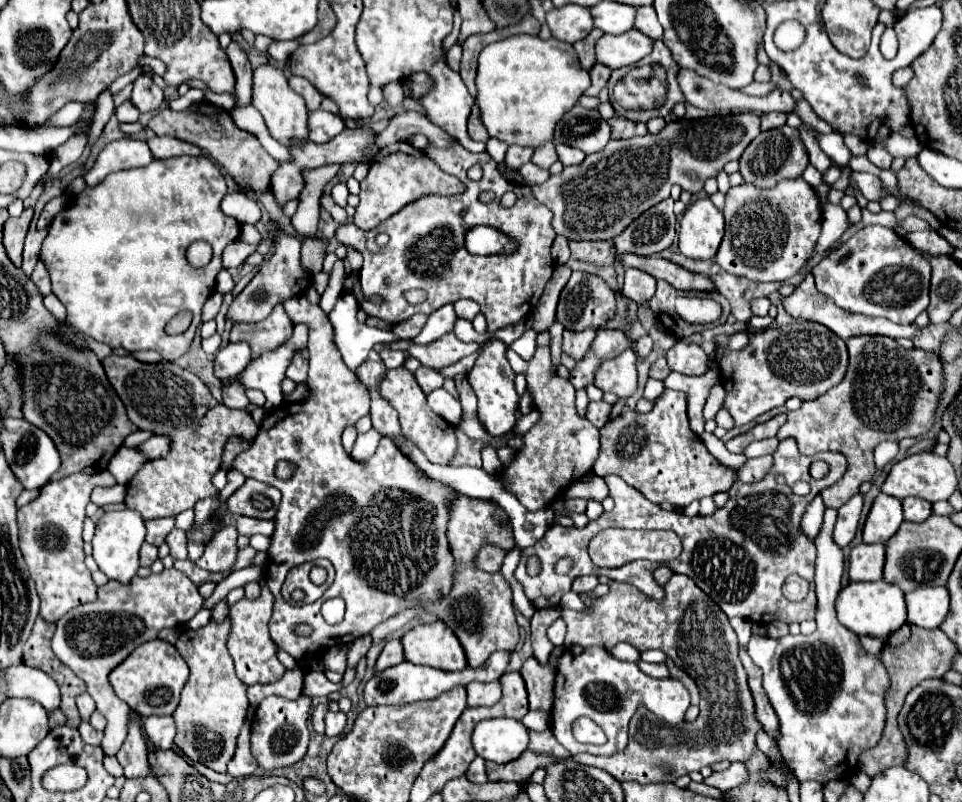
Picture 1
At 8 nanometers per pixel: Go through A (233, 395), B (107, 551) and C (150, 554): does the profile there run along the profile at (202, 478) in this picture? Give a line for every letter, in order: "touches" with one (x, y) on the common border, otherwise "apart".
A: touches (232, 407)
B: touches (137, 511)
C: apart

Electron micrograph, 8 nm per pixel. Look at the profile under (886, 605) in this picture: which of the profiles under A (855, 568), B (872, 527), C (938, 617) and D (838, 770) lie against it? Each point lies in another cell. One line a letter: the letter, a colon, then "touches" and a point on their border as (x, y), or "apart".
A: touches (866, 580)
B: apart
C: touches (906, 607)
D: touches (839, 620)

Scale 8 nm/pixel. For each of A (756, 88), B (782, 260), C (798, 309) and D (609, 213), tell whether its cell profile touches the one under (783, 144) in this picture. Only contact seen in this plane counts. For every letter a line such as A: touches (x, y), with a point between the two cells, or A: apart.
A: apart
B: touches (773, 186)
C: apart
D: touches (749, 143)

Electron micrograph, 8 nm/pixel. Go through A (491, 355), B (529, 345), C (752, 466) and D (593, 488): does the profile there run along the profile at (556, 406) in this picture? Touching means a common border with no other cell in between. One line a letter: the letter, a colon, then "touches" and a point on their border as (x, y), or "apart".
A: touches (509, 362)
B: touches (521, 356)
C: touches (598, 451)
D: touches (570, 485)

